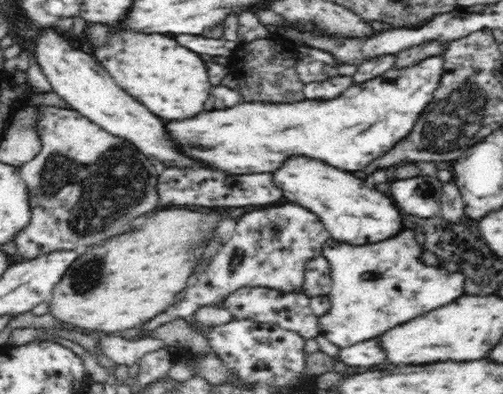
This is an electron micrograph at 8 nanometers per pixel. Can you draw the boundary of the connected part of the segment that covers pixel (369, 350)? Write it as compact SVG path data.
M374 338L340 349L337 359L342 367L368 368L370 365L384 363L387 359L387 354L382 350L380 341Z

